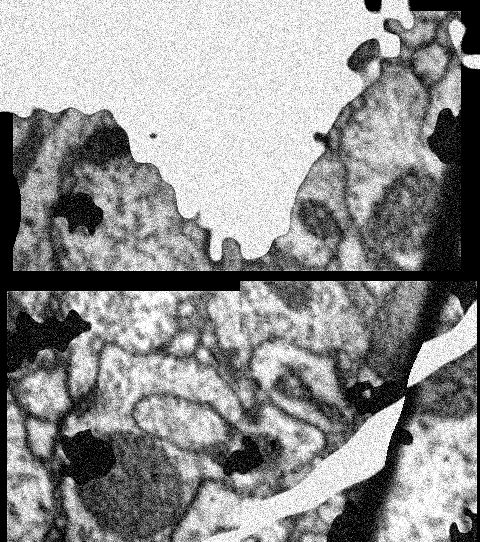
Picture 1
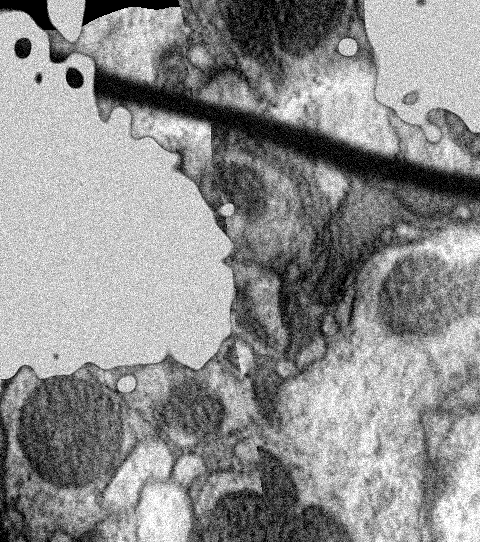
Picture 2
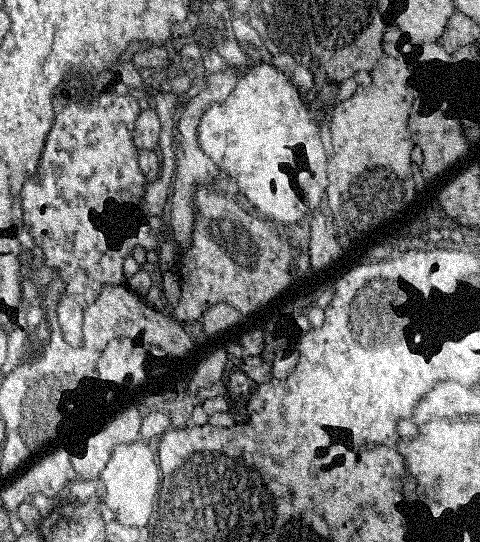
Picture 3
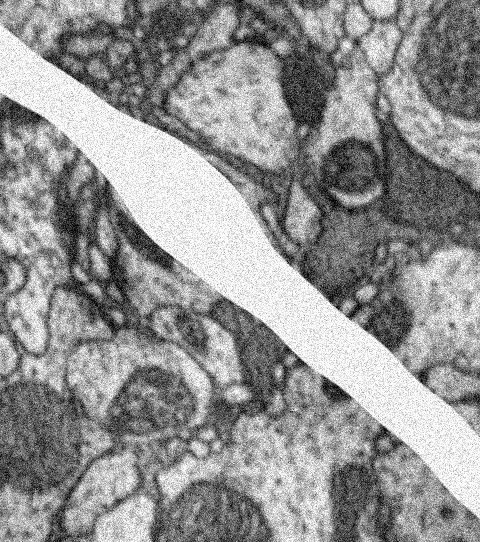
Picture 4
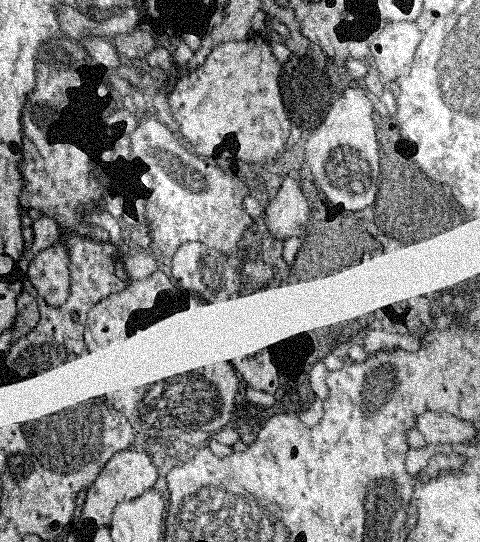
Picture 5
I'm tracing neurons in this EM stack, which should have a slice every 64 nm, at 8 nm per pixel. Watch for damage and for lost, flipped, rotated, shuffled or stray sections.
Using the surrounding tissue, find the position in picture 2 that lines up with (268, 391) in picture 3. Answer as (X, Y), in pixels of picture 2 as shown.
(293, 385)

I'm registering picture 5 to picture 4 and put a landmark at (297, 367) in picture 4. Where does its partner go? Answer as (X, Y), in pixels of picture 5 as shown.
(337, 368)

